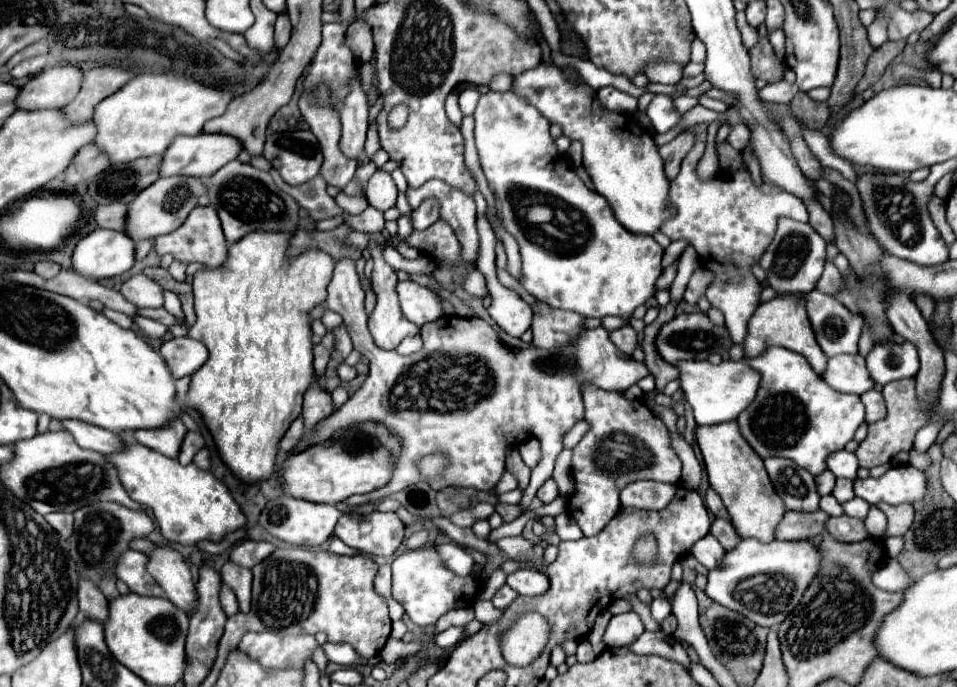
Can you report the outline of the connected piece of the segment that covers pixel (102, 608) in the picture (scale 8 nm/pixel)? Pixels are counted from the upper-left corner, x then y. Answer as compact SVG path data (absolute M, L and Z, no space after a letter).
M81 581L79 583L79 613L87 619L101 621L105 623L109 619L109 609L107 609L107 599L99 591L99 587L91 581Z

